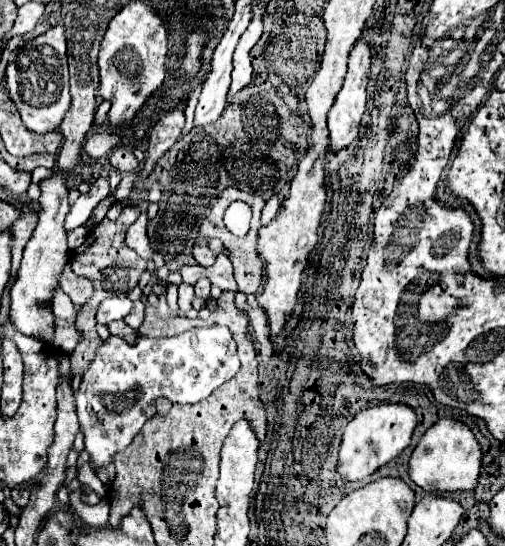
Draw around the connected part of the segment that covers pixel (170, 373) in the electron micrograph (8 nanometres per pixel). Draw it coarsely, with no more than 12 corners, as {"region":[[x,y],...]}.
{"region":[[226,326],[108,336],[76,394],[92,466],[240,368]]}

